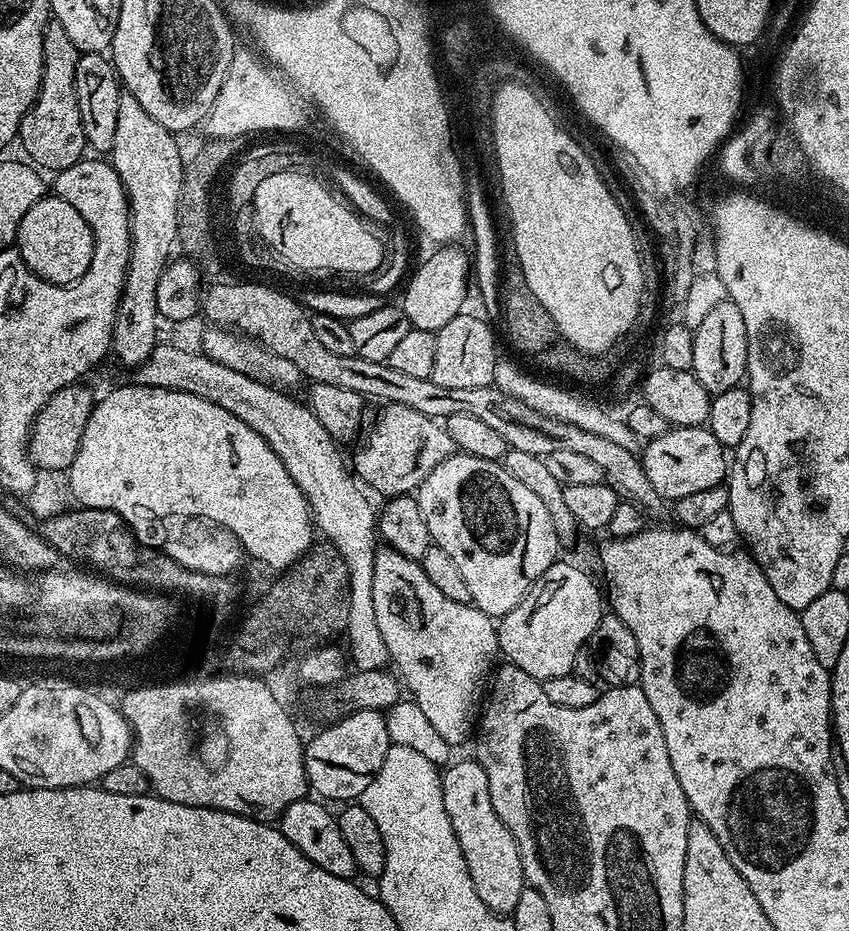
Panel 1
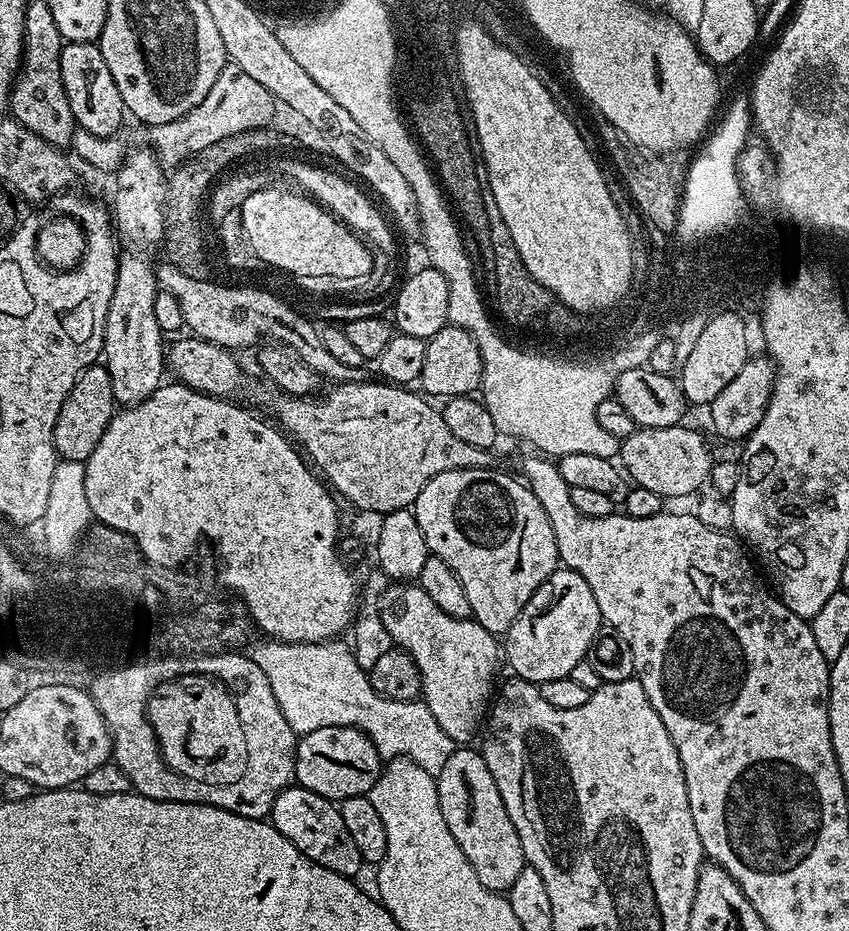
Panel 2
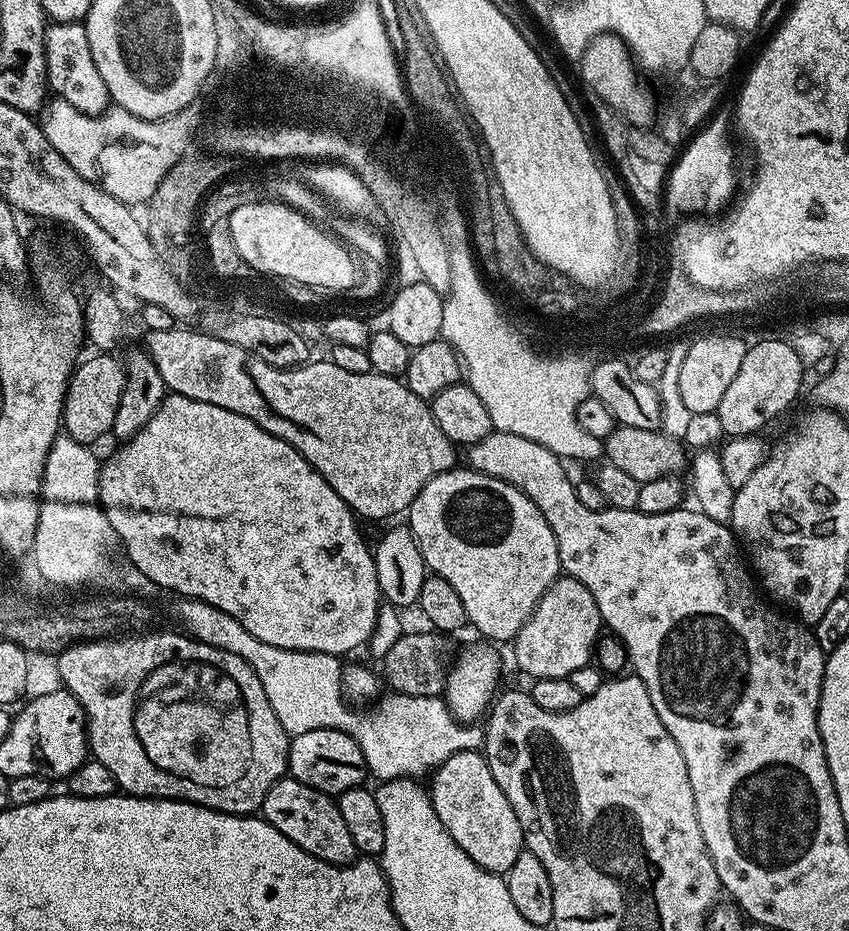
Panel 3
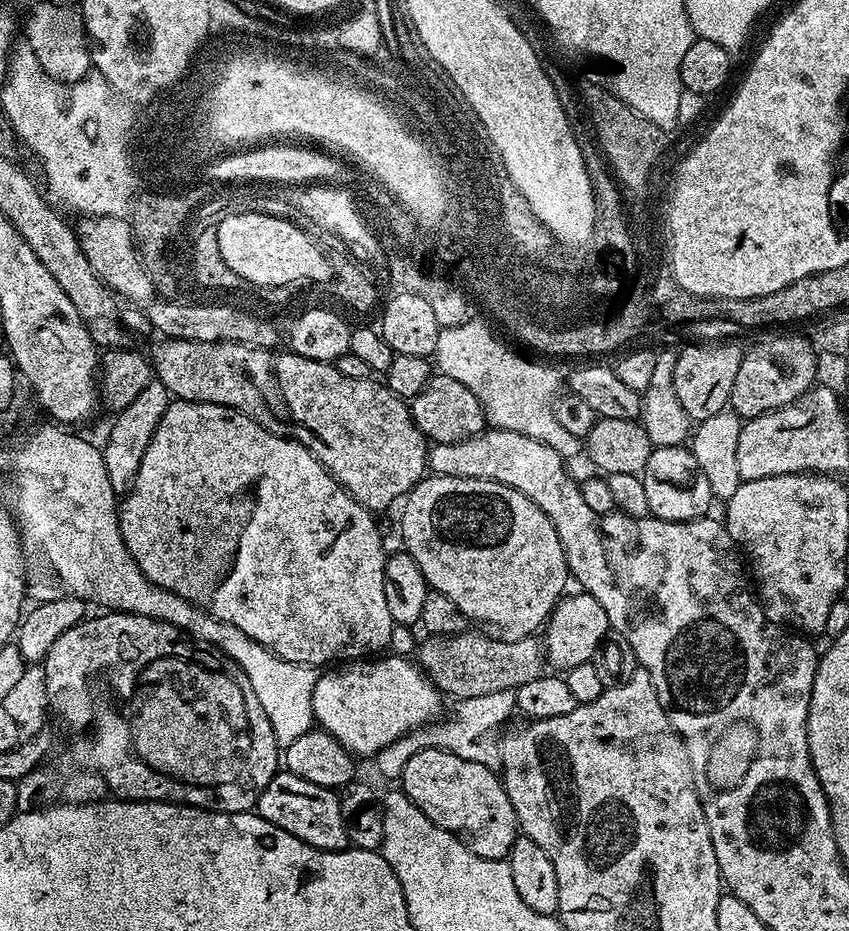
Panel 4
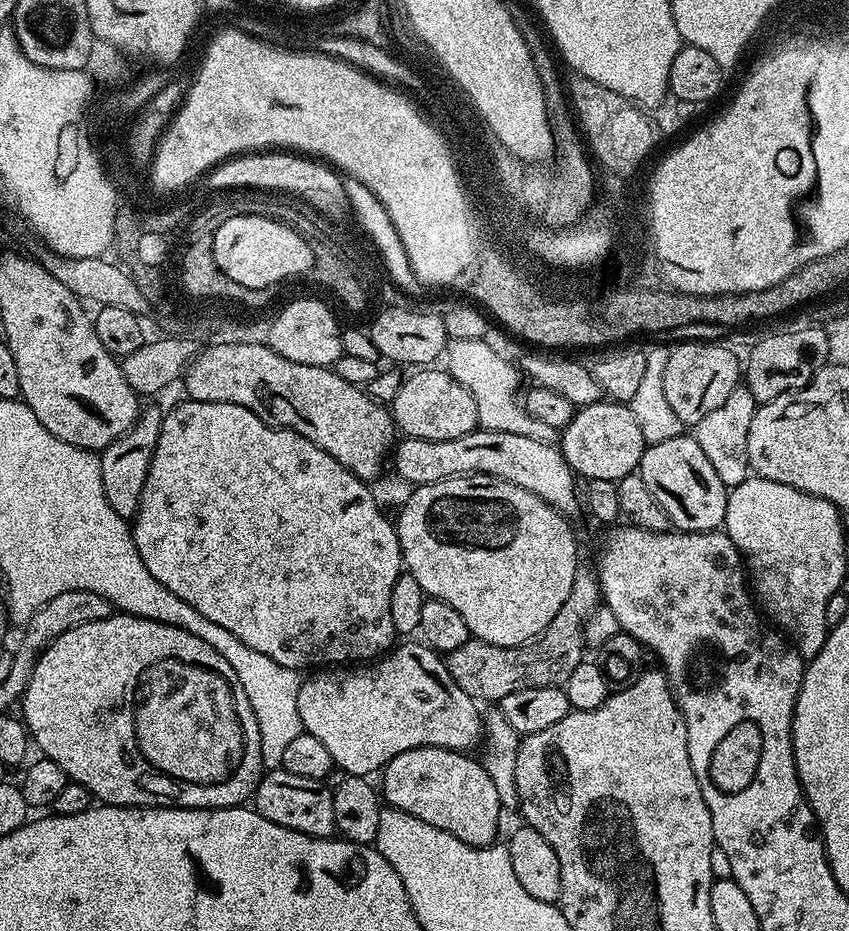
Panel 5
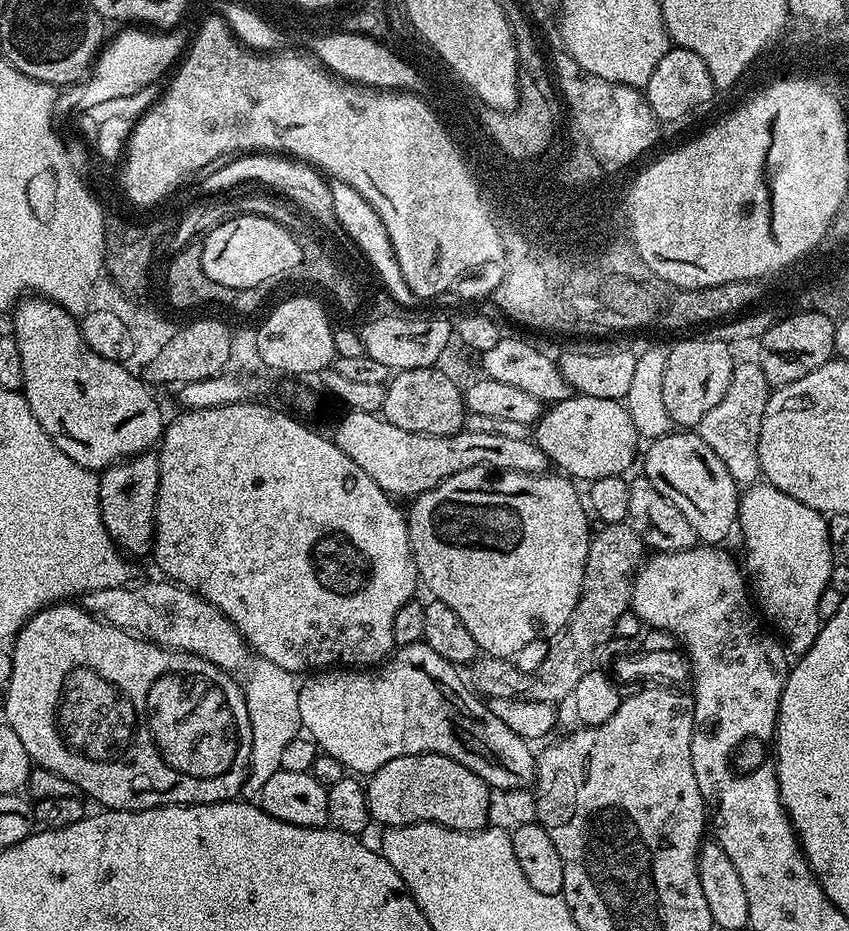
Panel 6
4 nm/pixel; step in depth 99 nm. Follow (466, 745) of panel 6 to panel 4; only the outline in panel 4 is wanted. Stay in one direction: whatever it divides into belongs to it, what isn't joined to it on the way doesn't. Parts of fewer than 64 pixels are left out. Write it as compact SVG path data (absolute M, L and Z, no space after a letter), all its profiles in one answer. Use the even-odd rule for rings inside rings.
M384 654L379 658L361 658L351 662L340 662L321 671L316 677L312 695L312 714L315 723L323 731L329 732L346 751L352 753L353 757L372 758L383 748L405 736L406 733L433 723L441 715L440 699L442 699L440 689L429 682L419 664L407 656Z

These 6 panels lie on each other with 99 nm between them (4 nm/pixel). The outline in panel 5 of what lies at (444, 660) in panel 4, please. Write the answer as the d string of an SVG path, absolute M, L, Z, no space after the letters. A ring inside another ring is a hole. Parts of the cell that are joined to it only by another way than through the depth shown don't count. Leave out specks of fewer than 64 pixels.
M577 567L570 598L562 602L562 610L554 614L554 622L546 626L544 635L535 641L534 646L503 648L490 642L469 638L462 646L458 646L458 650L447 653L446 663L450 674L454 682L458 682L458 686L462 686L462 690L466 690L466 694L470 694L470 698L477 702L498 702L506 698L506 694L514 694L514 690L538 686L563 686L570 678L570 674L574 674L574 666L578 666L580 661L585 659L584 629L588 626L589 618L601 604L597 569Z

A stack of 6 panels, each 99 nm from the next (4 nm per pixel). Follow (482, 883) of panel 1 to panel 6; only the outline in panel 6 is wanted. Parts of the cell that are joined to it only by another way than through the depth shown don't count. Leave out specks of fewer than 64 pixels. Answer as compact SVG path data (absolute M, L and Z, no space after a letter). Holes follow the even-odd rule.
M423 752L417 756L403 756L386 762L377 772L371 773L366 780L368 793L368 815L373 821L384 824L385 829L401 828L407 824L441 824L459 832L478 832L489 827L488 811L494 799L493 789L474 770L466 770L462 762L446 758L442 754Z

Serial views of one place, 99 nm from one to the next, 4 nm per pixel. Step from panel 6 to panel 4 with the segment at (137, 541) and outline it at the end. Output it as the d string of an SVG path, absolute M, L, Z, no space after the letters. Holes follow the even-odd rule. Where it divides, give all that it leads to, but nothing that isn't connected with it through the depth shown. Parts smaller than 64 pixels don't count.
M153 378L147 386L118 413L116 421L108 432L108 441L102 444L106 474L110 477L110 486L118 494L123 494L131 488L138 474L138 466L142 466L142 454L146 454L146 446L150 446L150 438L154 438L154 430L158 430L158 422L162 422L162 414L166 414L170 403L168 388L157 378Z

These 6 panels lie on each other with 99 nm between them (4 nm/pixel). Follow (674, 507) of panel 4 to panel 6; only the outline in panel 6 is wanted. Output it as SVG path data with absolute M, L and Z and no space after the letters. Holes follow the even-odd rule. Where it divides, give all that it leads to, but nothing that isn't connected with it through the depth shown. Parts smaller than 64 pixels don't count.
M673 430L667 436L659 436L651 441L647 447L642 474L654 486L654 490L658 490L662 498L670 498L670 502L674 502L674 506L682 510L686 522L694 526L697 537L705 545L716 546L724 542L720 540L726 539L737 527L742 492L736 480L730 478L730 470L722 466L722 458L718 458L718 454L714 454L714 450L710 450L710 446L706 446L706 442L702 442L702 438L692 430Z

